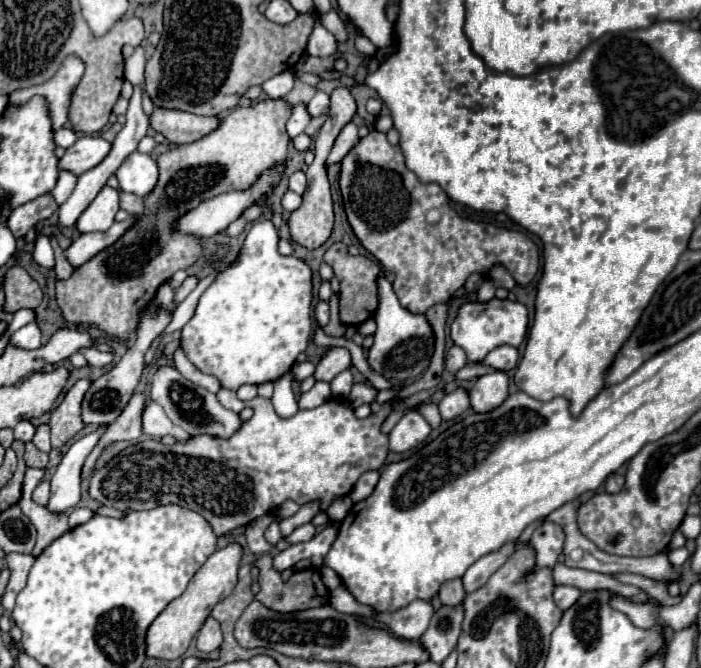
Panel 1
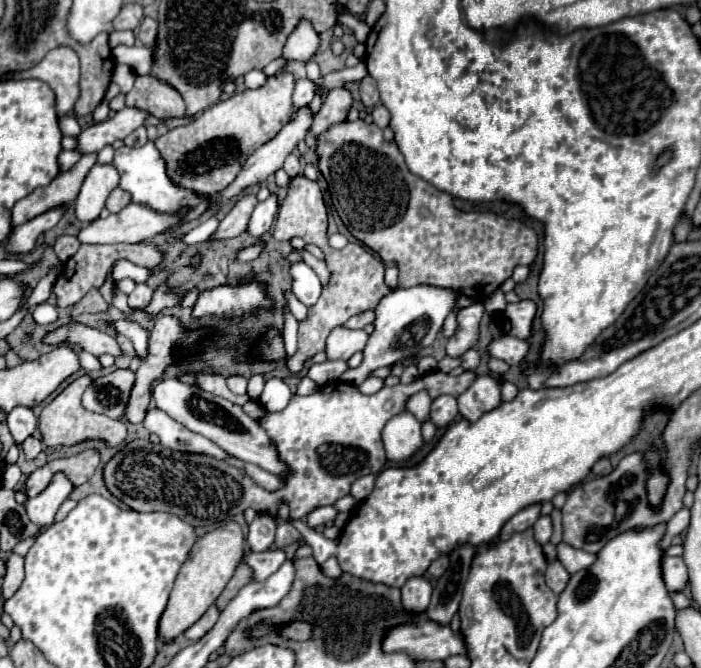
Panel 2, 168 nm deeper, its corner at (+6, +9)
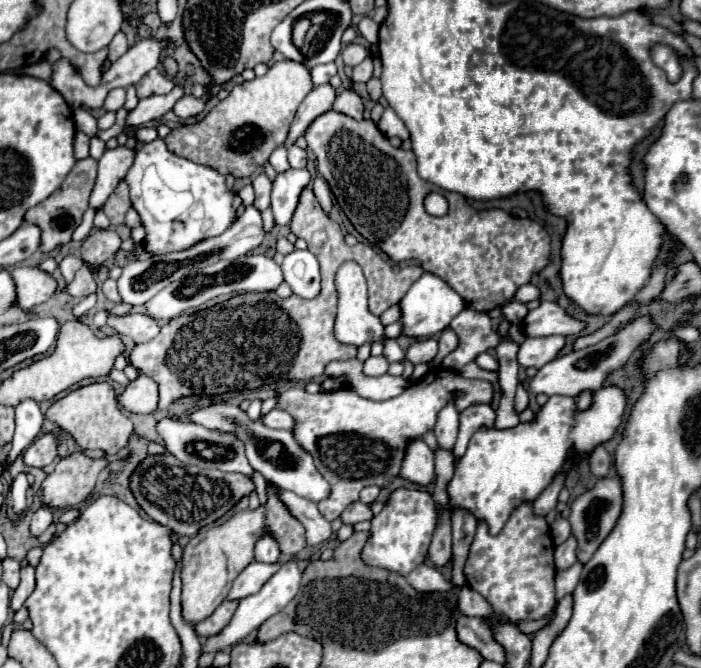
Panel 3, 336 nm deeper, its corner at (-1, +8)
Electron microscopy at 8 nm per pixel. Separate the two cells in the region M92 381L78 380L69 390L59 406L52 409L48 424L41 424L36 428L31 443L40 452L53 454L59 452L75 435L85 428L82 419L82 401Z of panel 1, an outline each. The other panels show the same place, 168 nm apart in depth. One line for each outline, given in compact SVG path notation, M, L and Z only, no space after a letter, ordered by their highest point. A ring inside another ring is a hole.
M78 380L69 390L59 406L52 409L48 426L53 451L59 452L75 435L85 428L82 419L82 401L92 381Z
M41 424L36 428L35 434L31 443L34 444L40 452L53 454L53 449L50 442L50 427L48 424Z

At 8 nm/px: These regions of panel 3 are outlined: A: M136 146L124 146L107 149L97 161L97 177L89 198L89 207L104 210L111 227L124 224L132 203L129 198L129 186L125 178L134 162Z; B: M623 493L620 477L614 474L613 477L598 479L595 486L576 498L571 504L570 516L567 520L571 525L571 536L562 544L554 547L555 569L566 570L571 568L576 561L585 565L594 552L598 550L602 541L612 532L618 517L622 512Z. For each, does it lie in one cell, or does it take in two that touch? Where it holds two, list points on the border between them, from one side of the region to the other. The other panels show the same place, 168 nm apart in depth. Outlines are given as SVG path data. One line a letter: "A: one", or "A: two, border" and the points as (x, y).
A: two, border (122, 178), (111, 193), (101, 208)
B: two, border (571, 535), (574, 536), (577, 543), (575, 550), (577, 560)

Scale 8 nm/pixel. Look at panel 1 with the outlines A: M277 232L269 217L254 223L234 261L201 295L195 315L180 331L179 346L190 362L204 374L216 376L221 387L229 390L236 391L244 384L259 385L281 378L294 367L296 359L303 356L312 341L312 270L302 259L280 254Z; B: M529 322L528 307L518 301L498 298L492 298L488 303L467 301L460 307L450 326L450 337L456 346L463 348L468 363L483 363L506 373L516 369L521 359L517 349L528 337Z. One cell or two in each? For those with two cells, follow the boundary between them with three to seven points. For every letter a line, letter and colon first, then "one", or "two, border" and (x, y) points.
A: one
B: two, border (517, 348), (514, 345), (508, 344), (498, 345), (482, 362)

